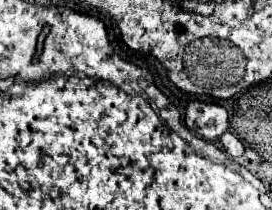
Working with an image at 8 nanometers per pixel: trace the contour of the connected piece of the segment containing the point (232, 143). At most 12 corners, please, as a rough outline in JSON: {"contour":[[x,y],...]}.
{"contour":[[232,132],[220,136],[226,154],[240,158],[244,144]]}

